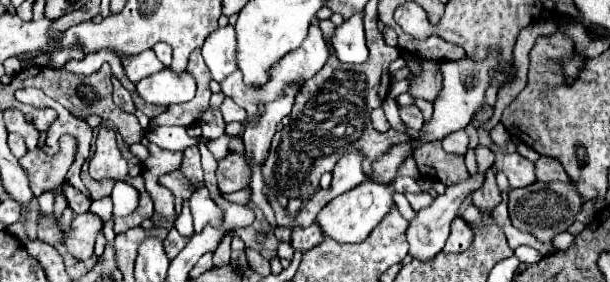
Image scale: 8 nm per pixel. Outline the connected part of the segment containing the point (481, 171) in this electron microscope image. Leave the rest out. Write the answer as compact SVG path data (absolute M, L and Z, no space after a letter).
M477 146L477 148L475 148L475 154L477 154L477 174L469 176L469 178L463 180L461 184L447 186L447 190L445 190L443 196L437 196L437 198L431 202L431 206L419 210L419 212L415 214L415 218L409 220L409 228L407 228L405 236L407 236L407 242L409 242L409 254L411 254L413 258L417 258L417 260L431 260L437 252L443 250L445 240L447 240L447 236L449 236L449 226L451 226L453 218L457 216L457 210L459 210L461 202L463 202L469 194L473 194L477 188L481 188L481 184L485 182L485 172L495 166L495 154L493 154L489 148Z

